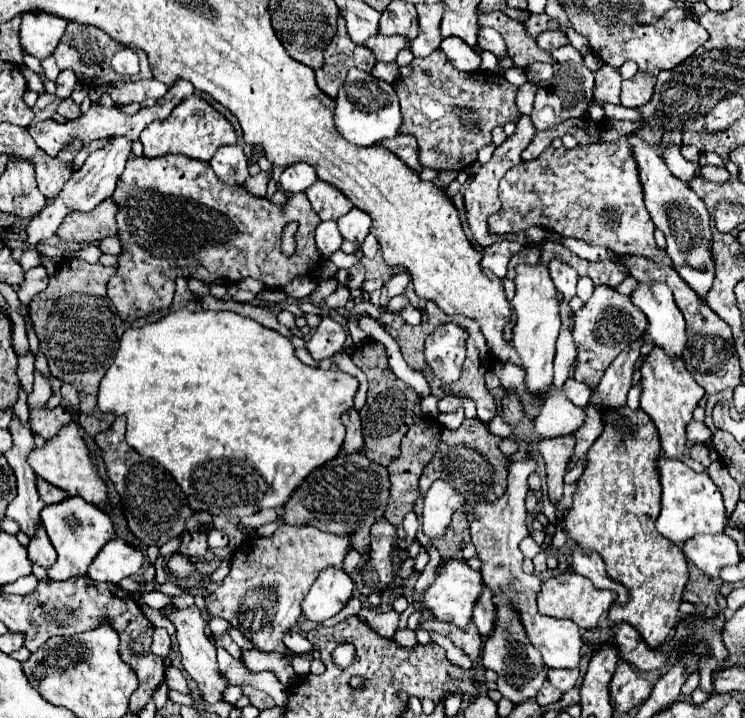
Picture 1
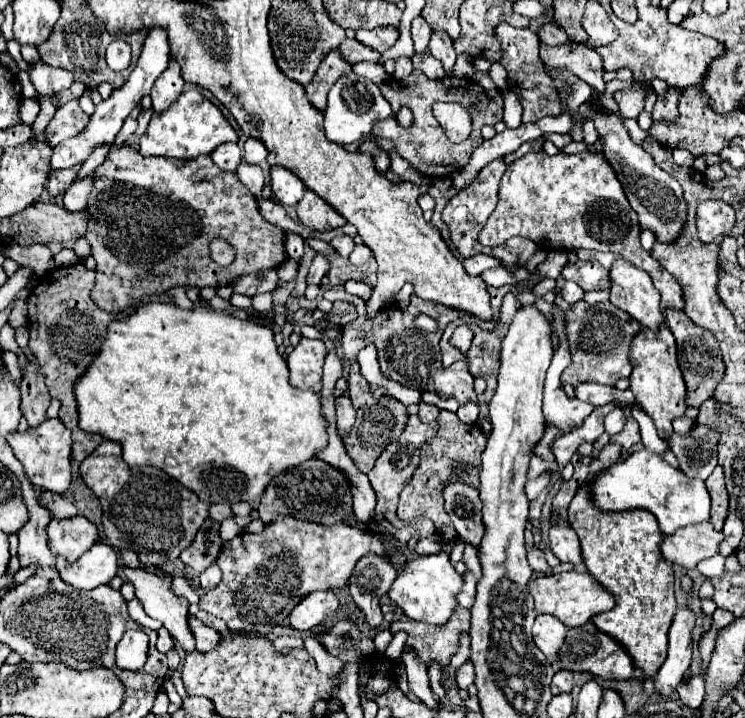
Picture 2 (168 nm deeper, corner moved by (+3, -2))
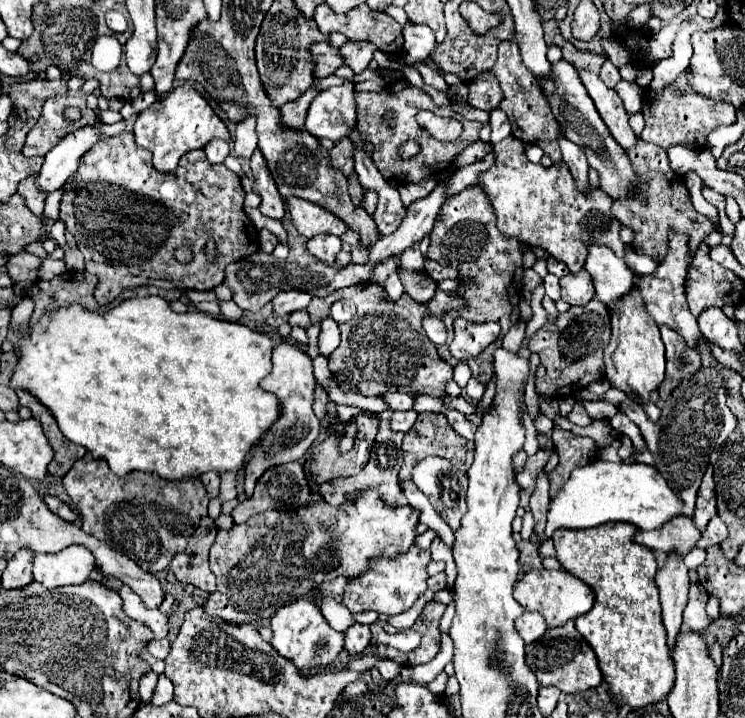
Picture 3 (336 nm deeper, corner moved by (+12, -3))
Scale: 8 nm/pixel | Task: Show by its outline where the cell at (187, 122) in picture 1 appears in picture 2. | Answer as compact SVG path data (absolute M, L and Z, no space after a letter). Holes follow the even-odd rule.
M185 90L179 100L173 102L165 112L153 114L145 134L141 136L139 152L143 156L163 156L163 158L197 158L201 154L211 154L219 144L225 142L237 142L237 132L229 124L229 120L223 116L223 112L209 102L201 92L197 90Z

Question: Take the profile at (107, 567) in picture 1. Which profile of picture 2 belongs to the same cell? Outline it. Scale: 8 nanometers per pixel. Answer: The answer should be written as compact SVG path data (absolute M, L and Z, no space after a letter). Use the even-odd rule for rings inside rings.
M93 544L77 562L67 564L57 556L55 570L61 580L79 590L93 590L117 576L117 552L109 544Z

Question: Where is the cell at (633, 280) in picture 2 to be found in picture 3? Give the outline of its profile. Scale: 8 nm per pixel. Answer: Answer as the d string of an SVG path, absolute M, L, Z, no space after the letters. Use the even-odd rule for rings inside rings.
M592 245L584 269L592 275L596 287L596 299L604 305L618 301L626 293L634 291L634 275L622 259L608 247Z

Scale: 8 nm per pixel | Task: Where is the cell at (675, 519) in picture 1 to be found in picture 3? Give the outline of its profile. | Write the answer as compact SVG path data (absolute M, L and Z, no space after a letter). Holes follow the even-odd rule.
M592 461L584 467L572 471L568 483L558 491L556 499L550 501L548 525L544 539L560 527L568 529L588 529L608 521L626 521L638 529L652 531L660 529L664 523L680 517L684 501L668 487L664 477L656 467L644 463L606 463Z

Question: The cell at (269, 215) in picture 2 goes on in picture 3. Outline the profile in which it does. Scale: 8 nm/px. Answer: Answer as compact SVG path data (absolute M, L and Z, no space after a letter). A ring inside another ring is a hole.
M268 229L258 231L258 241L260 241L260 249L266 251L266 253L272 253L272 249L278 245L276 235L272 235Z

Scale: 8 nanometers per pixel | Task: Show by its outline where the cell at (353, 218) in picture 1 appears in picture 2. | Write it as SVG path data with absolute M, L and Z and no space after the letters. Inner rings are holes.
M335 236L331 242L329 242L333 248L335 248L335 252L339 254L339 256L343 256L343 258L347 258L349 254L351 254L351 250L355 248L355 242L353 242L353 238L351 236Z

